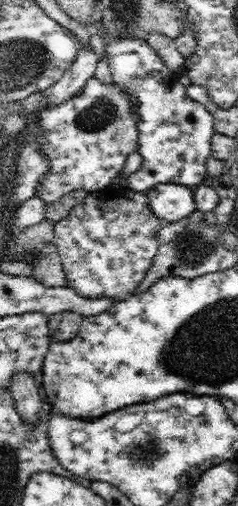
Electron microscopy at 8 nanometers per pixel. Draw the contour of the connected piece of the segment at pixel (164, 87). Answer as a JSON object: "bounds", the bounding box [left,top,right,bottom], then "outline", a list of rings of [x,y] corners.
{"bounds":[105,36,215,193],"outline":[[[112,36],[105,53],[113,83],[124,89],[128,100],[132,100],[138,127],[137,153],[143,163],[140,171],[127,177],[127,186],[147,193],[161,183],[195,188],[208,182],[206,163],[211,157],[211,139],[215,133],[209,111],[188,97],[188,89],[177,80],[179,74],[164,65],[147,40]]]}

